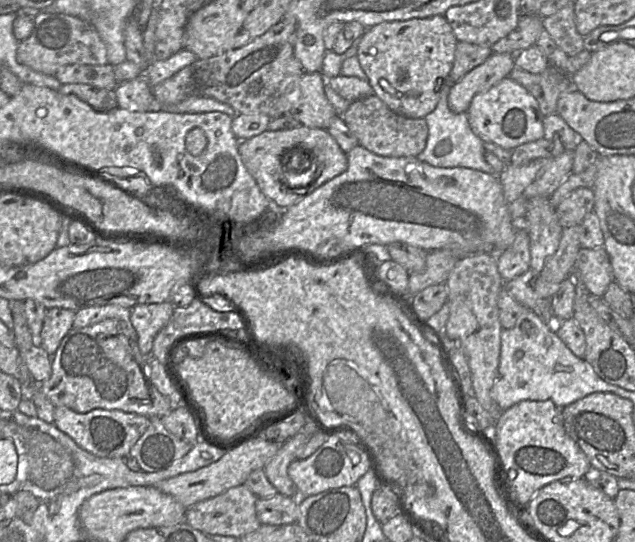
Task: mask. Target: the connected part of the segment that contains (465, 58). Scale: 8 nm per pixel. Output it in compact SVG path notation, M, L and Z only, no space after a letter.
M458 42L452 69L449 73L449 84L454 84L476 66L482 64L492 55L490 46L481 46L468 42Z

